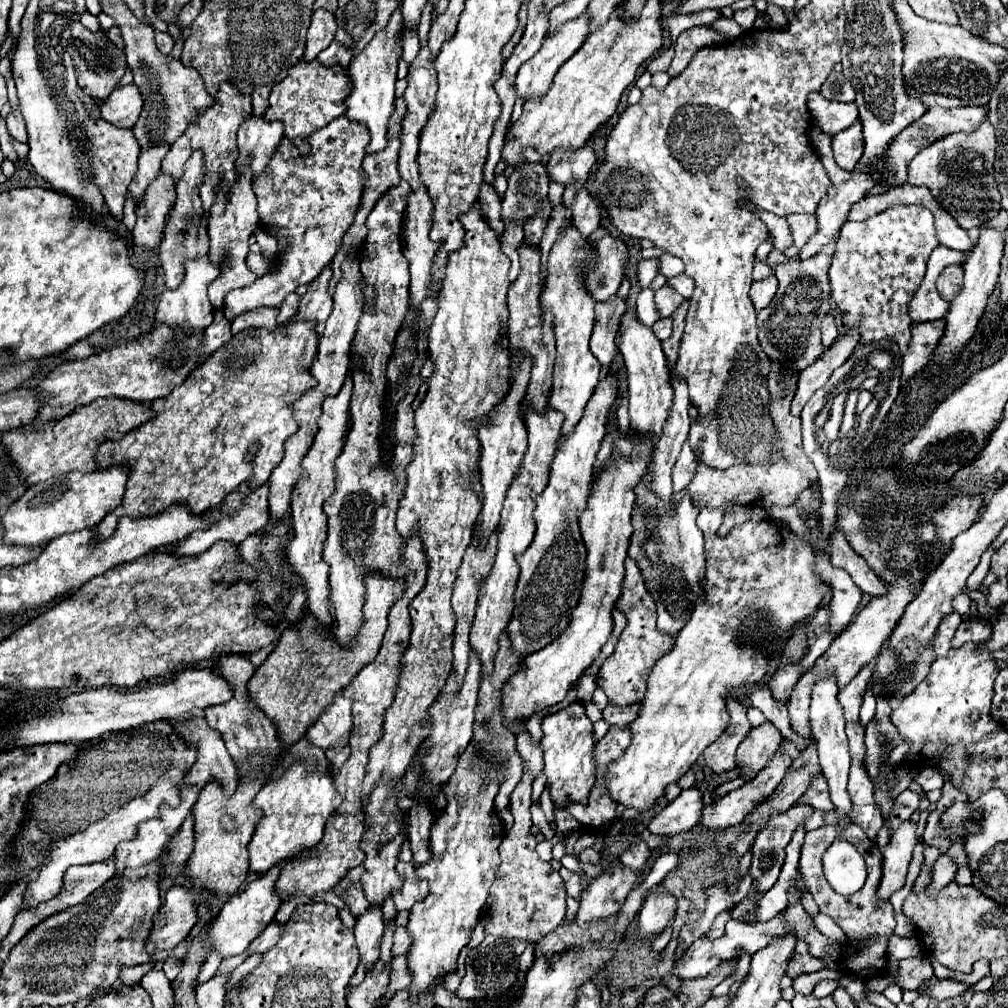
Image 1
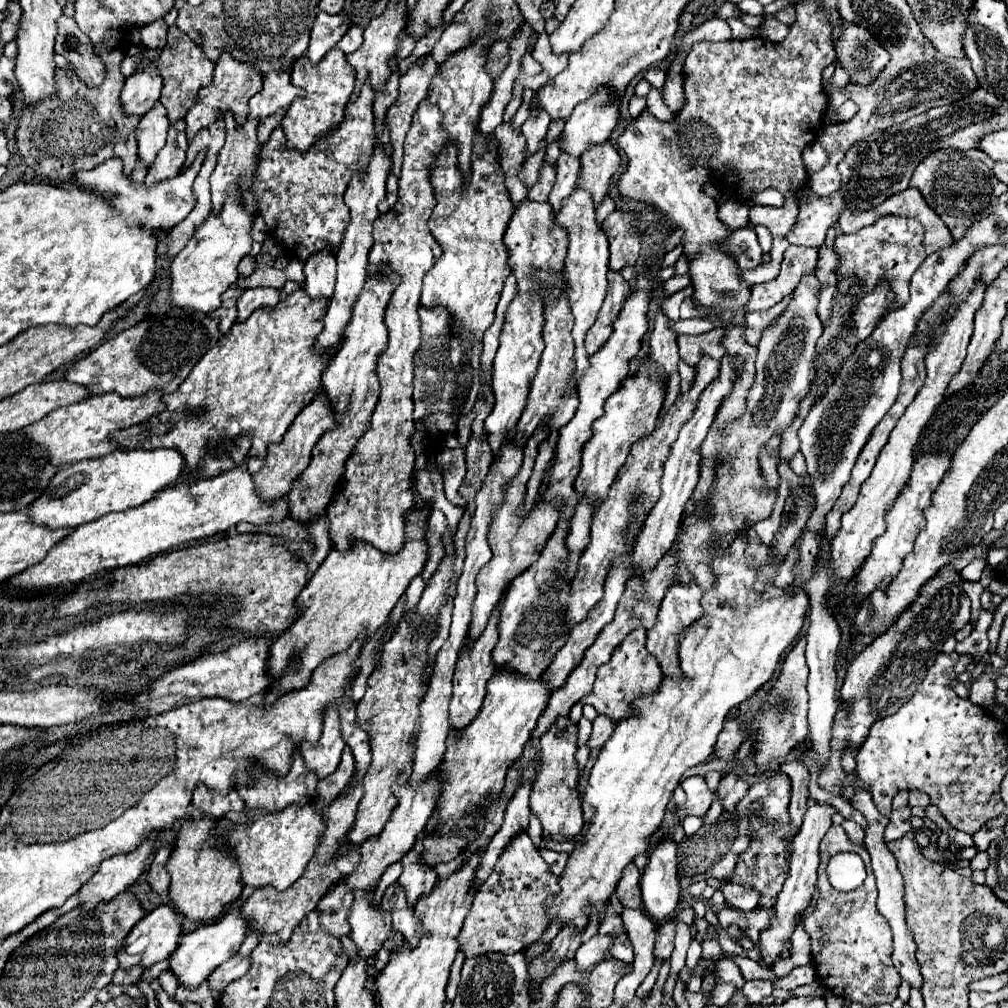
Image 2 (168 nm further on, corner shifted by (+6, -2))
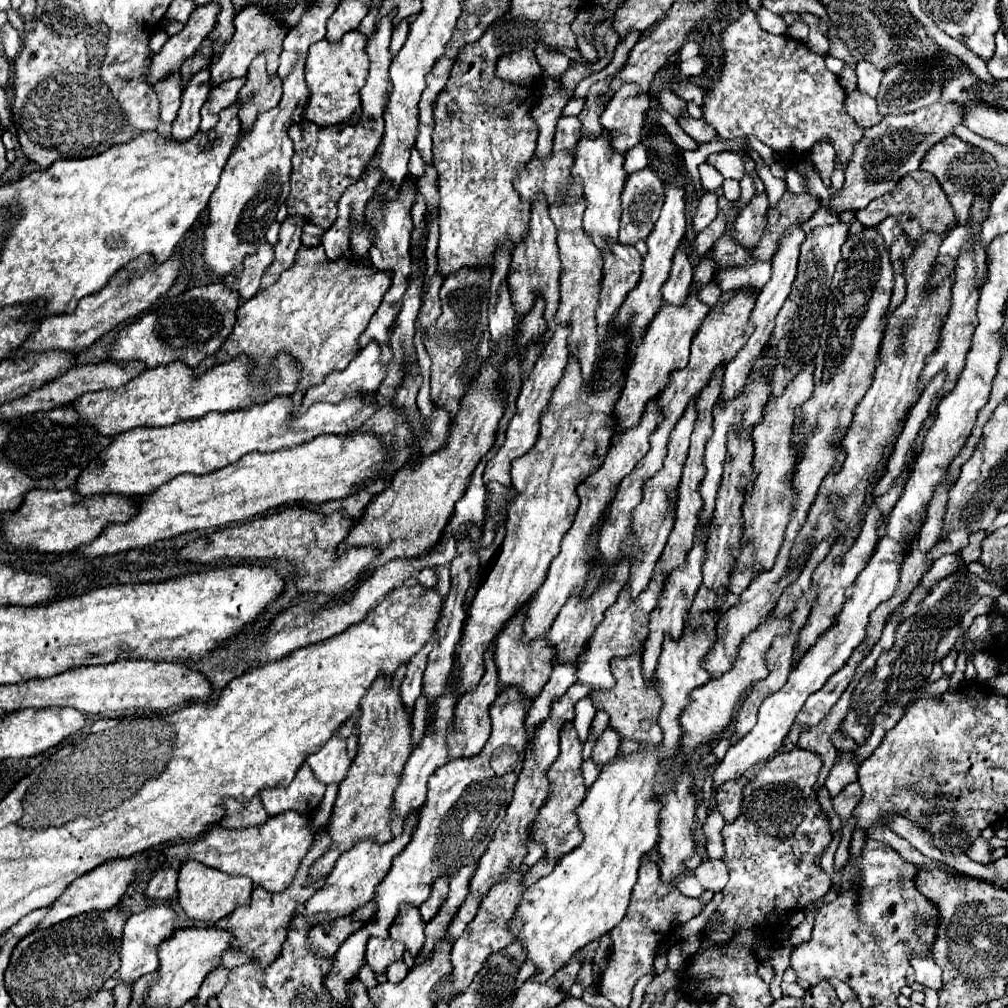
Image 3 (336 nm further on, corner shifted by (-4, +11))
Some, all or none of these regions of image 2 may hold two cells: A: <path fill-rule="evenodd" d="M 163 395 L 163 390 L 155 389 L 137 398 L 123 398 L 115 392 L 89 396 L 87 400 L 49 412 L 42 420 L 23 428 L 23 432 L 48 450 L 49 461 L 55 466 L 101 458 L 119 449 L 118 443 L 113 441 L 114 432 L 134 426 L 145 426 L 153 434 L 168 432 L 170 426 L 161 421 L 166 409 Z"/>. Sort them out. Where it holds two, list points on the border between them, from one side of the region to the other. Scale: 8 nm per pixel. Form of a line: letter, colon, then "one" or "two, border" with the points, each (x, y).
A: one

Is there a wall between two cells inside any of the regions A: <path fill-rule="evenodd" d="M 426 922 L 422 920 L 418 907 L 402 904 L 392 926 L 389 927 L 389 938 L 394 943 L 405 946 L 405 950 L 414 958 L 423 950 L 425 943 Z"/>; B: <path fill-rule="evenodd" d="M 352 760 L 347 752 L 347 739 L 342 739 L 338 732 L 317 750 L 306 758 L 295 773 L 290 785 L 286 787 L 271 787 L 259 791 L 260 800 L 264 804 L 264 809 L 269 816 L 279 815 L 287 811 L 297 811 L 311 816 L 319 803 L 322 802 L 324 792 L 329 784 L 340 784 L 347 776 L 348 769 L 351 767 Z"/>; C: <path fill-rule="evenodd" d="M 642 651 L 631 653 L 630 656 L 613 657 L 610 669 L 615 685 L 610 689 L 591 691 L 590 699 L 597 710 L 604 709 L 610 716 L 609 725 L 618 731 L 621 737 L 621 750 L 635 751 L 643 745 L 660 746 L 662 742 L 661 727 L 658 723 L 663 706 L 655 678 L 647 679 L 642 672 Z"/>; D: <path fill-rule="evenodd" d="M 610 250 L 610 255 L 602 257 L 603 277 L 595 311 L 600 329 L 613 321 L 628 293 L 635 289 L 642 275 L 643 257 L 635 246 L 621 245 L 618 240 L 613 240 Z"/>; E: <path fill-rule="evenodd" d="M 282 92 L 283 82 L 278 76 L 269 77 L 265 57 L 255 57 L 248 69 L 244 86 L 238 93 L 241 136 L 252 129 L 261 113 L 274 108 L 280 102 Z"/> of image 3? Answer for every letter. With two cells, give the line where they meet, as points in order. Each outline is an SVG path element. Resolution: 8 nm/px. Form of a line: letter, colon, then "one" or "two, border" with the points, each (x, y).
A: one
B: two, border (305, 763), (314, 774), (326, 786)
C: one
D: one
E: one

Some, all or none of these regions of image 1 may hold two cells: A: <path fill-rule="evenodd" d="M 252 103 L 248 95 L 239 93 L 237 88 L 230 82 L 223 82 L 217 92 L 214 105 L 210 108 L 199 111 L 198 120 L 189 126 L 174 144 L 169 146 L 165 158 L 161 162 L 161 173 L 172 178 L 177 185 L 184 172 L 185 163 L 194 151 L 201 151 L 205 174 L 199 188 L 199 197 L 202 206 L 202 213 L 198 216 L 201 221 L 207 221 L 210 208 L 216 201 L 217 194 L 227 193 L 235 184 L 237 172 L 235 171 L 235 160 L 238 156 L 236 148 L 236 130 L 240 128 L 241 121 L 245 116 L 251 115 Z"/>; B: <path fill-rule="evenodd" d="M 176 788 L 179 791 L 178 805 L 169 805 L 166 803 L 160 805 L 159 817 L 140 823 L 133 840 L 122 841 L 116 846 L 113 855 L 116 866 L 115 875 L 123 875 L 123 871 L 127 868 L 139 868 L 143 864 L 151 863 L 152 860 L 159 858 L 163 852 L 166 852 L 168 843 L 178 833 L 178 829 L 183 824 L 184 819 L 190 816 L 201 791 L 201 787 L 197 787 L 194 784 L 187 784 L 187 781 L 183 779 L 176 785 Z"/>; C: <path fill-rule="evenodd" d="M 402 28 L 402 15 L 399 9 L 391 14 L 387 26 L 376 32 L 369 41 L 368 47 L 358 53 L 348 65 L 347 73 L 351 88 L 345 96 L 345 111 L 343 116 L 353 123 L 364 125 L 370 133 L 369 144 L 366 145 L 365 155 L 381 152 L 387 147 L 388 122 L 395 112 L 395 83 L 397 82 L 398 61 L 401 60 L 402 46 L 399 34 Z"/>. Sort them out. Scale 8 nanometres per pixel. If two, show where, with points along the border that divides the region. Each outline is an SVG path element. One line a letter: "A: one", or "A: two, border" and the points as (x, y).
A: one
B: one
C: one

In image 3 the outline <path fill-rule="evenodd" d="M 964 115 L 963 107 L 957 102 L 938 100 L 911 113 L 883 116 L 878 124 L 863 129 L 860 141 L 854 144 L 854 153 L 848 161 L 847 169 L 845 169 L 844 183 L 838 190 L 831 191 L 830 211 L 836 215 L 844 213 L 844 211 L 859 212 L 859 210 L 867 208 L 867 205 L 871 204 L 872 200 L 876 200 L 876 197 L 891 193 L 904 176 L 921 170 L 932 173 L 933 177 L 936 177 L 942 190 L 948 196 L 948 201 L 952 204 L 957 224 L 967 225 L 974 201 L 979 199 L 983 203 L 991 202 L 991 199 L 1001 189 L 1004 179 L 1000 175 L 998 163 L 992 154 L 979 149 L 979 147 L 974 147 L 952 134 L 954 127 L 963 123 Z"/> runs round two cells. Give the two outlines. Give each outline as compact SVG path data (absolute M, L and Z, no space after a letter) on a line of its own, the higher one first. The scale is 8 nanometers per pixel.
M938 100L911 113L883 116L878 124L863 129L845 169L844 183L838 190L831 191L830 211L836 215L844 211L859 212L876 197L891 193L904 176L919 170L924 155L933 145L953 135L954 127L963 123L964 115L963 107L957 102Z
M953 134L933 145L926 152L919 170L932 173L933 177L936 177L942 190L948 196L948 201L952 204L957 224L967 225L974 201L979 199L983 203L989 203L1001 189L1004 179L998 167L996 158L992 154L962 141L960 137Z

